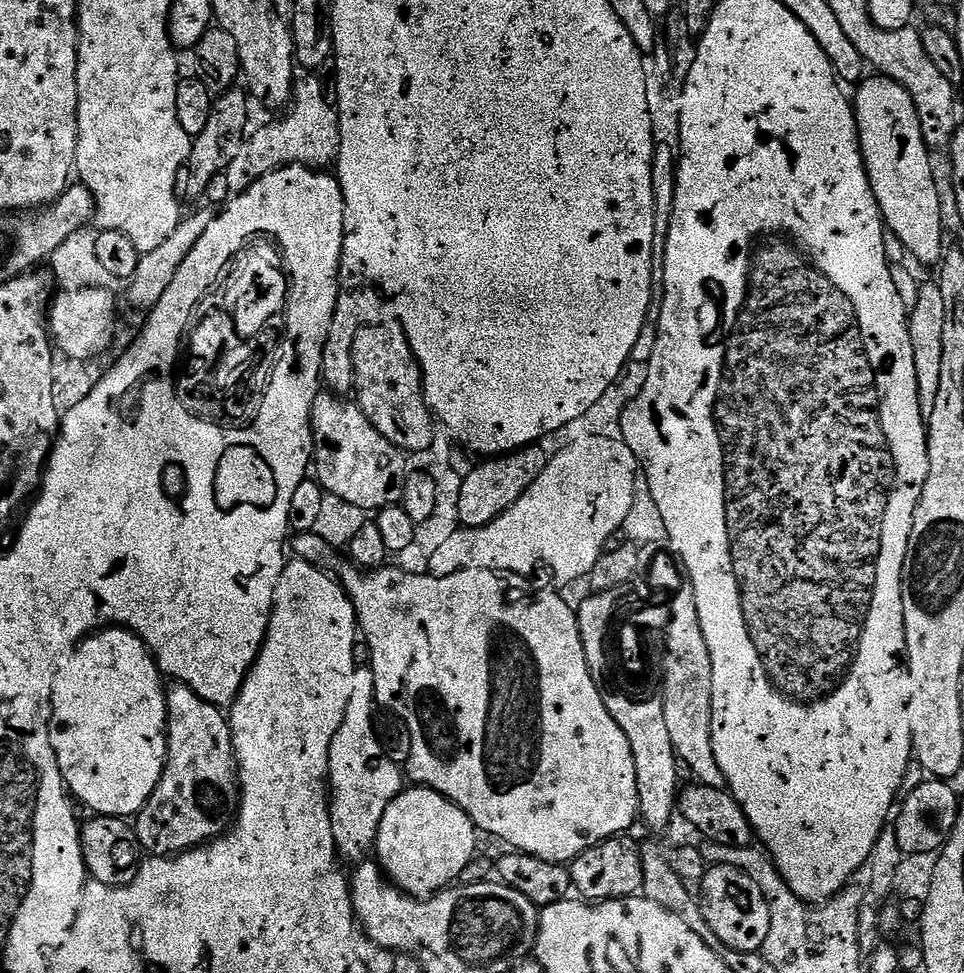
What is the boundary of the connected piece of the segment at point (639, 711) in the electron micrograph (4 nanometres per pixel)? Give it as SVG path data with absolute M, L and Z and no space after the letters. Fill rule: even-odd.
M609 592L588 594L575 609L576 621L580 627L582 646L586 650L586 662L592 671L594 682L606 702L606 710L610 710L610 718L618 722L622 734L626 734L626 742L630 742L630 750L634 754L634 770L638 778L638 813L641 821L645 820L652 828L664 828L672 820L672 812L678 808L678 783L676 784L676 768L678 761L676 751L670 742L670 729L666 726L664 704L628 704L621 696L612 692L612 684L608 684L604 672L604 624L608 624L608 616L612 616L614 598Z

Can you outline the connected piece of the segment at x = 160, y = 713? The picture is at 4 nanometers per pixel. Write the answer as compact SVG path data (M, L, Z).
M109 626L80 641L57 671L52 691L52 718L48 722L50 746L58 758L65 785L77 801L97 816L135 817L162 778L168 757L166 684L148 647L126 628Z

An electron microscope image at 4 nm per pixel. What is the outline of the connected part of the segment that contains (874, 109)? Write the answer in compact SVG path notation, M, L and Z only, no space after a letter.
M869 75L855 91L857 92L856 96L854 95L854 111L860 152L864 155L864 169L874 190L874 198L880 207L880 215L884 218L887 231L891 235L893 232L900 239L901 246L918 263L939 265L946 251L944 236L940 233L944 228L944 220L940 217L940 188L936 185L936 172L932 169L933 153L922 138L918 110L908 91L888 76Z

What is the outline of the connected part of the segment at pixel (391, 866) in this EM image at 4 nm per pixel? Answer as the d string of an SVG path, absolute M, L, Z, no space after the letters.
M408 786L396 795L390 806L386 806L386 814L382 814L374 856L384 875L400 891L427 898L459 881L462 872L477 855L476 836L476 825L457 804L429 788Z

